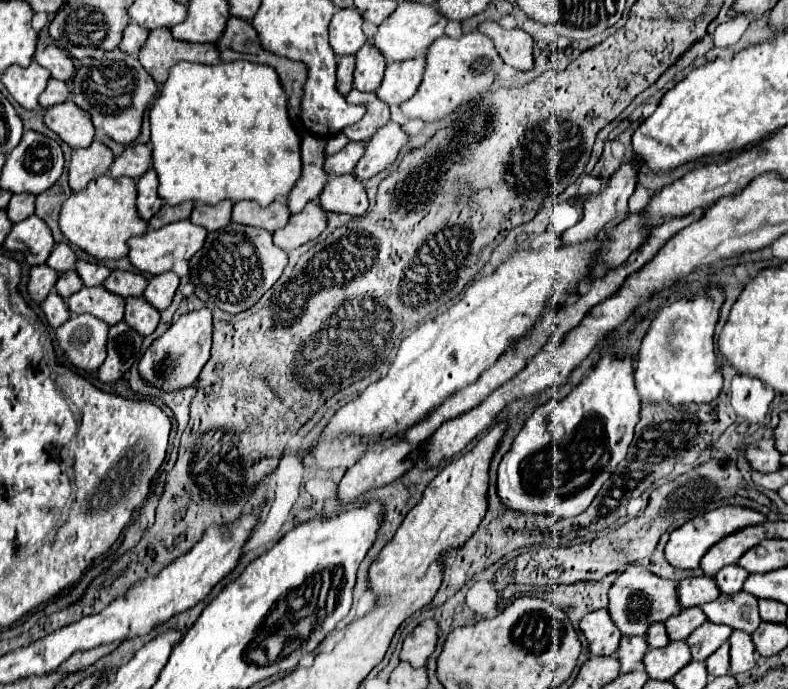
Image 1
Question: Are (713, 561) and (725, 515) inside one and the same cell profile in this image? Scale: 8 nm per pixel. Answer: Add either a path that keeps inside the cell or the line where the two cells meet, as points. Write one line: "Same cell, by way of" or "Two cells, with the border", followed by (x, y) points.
Two cells, with the border (700, 567), (700, 562), (714, 544), (720, 543), (720, 540), (744, 528), (765, 523)

